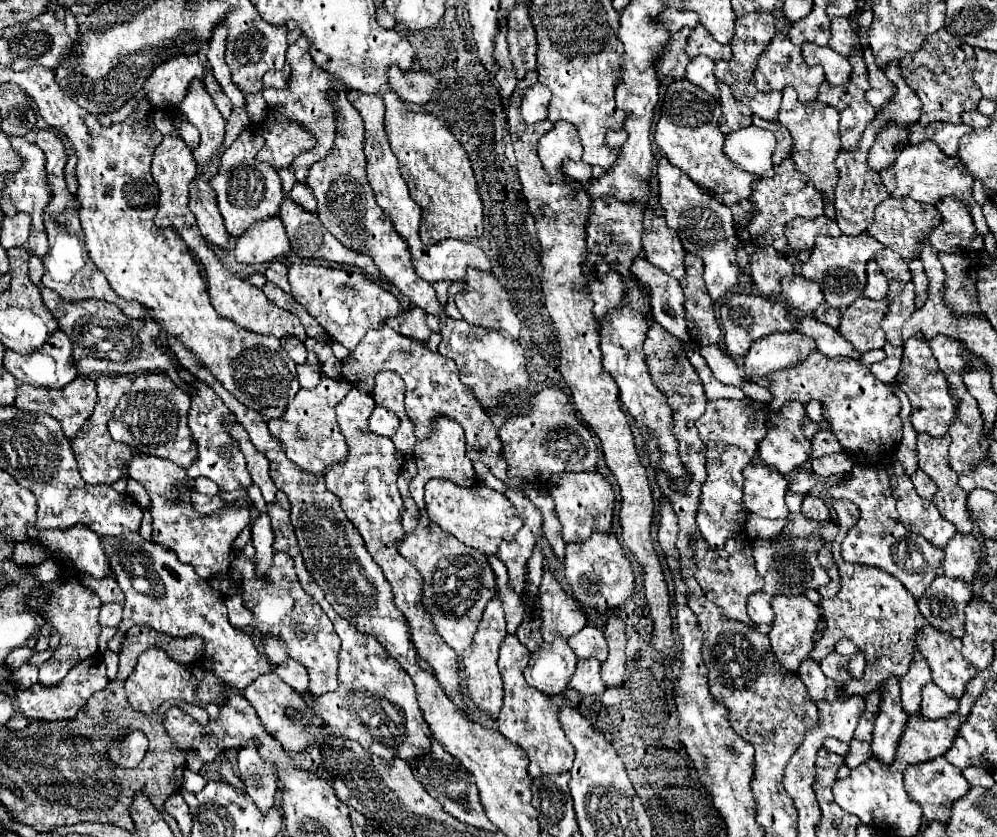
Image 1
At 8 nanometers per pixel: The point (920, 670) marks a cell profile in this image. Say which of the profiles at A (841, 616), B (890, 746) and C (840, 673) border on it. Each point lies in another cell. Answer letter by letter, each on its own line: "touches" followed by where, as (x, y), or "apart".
A: touches (909, 665)
B: touches (900, 698)
C: apart

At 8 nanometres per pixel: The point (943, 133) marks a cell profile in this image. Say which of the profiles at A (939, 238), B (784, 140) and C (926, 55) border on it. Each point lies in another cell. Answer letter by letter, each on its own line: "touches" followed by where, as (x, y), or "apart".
A: apart
B: apart
C: touches (938, 121)

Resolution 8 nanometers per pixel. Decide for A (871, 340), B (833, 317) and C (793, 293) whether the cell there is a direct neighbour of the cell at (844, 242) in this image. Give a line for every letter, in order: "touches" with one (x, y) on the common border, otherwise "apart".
A: touches (852, 302)
B: touches (833, 306)
C: touches (814, 282)

